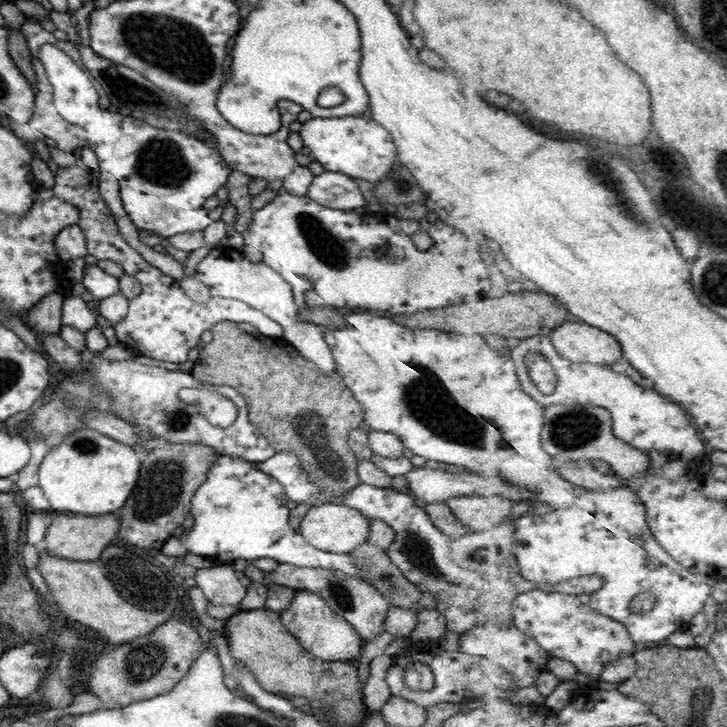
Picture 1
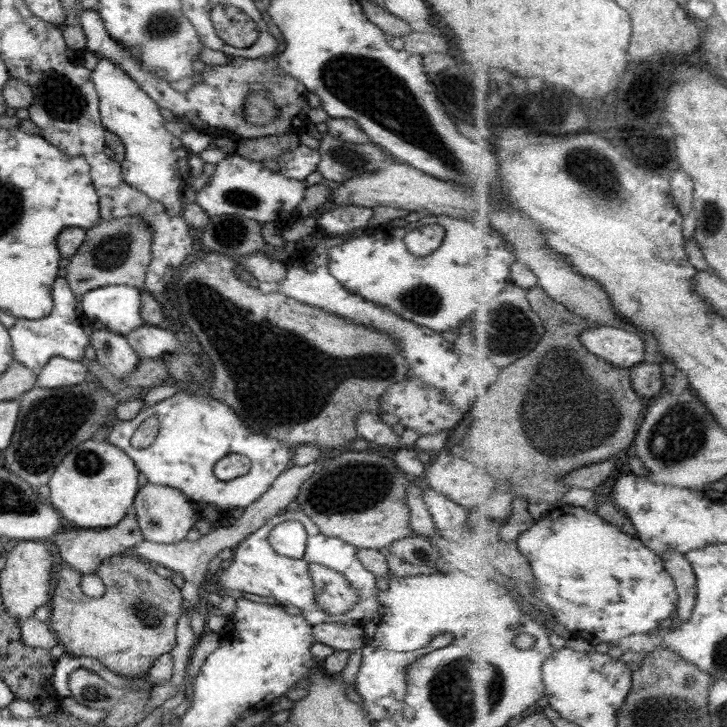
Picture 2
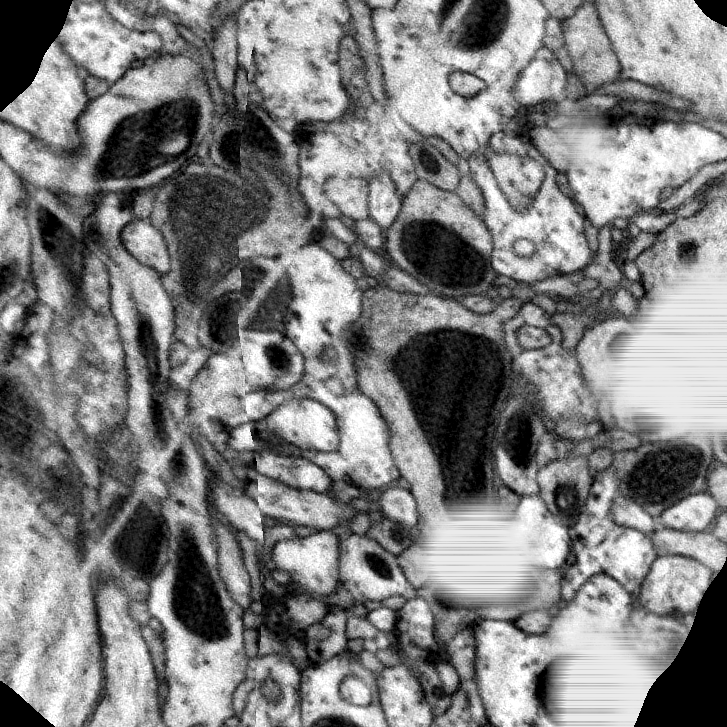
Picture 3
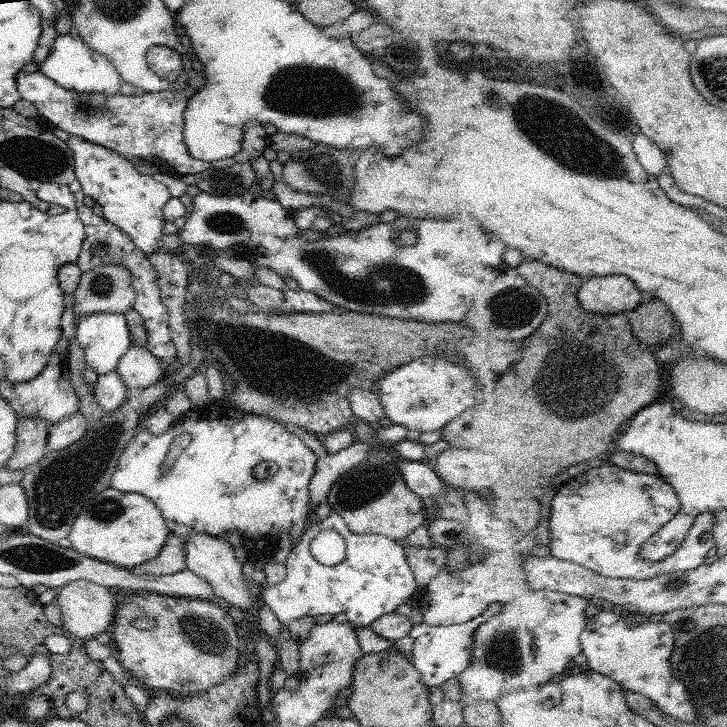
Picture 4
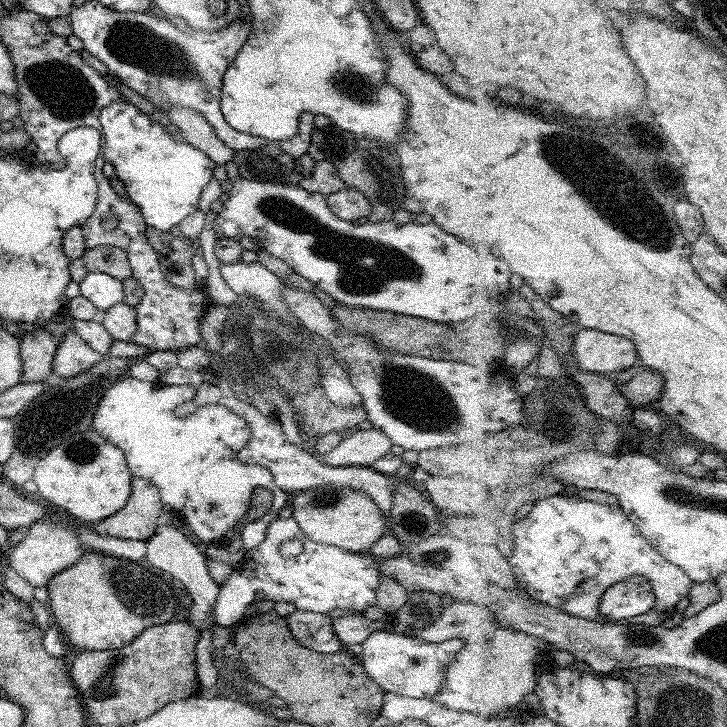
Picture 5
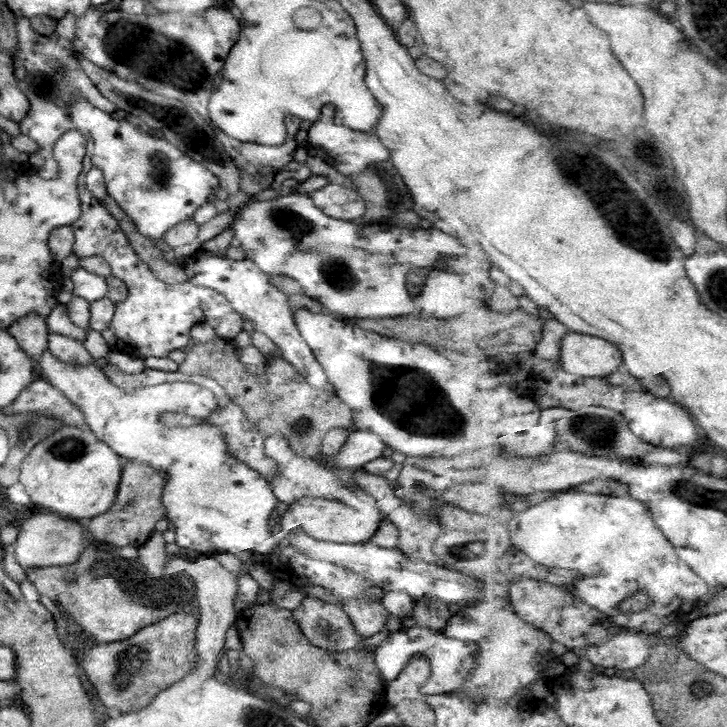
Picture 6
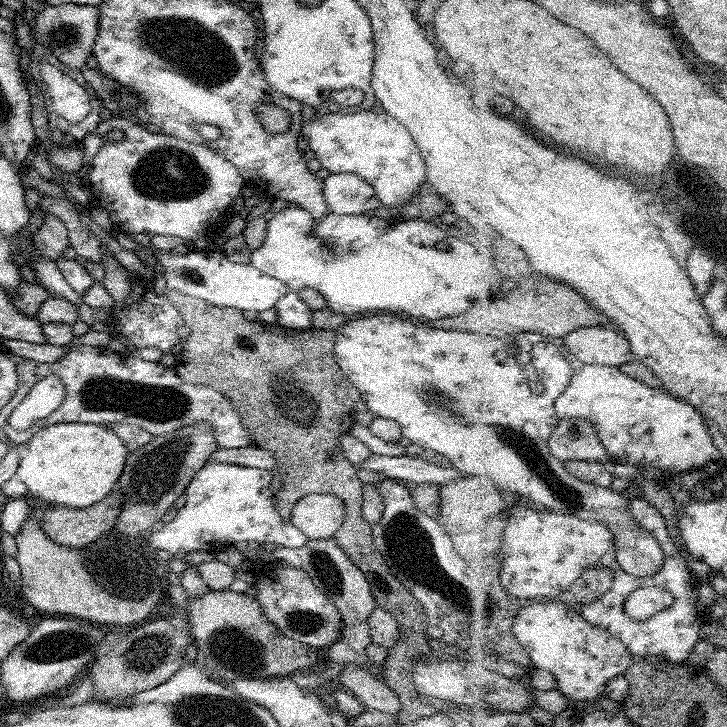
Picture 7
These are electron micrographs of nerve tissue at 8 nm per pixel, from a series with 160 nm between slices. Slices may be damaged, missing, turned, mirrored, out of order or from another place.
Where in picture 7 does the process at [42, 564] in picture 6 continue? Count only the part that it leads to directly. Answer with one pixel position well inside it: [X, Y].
[73, 528]

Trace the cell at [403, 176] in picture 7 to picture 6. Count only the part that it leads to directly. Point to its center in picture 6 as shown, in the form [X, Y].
[350, 153]

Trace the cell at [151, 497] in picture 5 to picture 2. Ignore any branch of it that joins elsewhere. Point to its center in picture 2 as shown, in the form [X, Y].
[83, 550]

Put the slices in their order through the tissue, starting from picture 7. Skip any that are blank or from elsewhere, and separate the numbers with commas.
7, 1, 6, 5, 4, 2, 3

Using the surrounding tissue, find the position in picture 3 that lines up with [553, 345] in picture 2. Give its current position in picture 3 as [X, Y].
[197, 284]

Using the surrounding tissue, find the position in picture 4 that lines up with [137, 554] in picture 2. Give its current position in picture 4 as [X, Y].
[186, 587]

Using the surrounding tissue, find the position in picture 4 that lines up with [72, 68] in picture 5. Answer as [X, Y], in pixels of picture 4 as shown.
[36, 137]

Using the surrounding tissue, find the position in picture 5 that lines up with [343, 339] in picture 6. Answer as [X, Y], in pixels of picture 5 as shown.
[352, 336]

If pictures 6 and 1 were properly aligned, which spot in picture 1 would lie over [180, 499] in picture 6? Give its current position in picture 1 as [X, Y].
[199, 502]

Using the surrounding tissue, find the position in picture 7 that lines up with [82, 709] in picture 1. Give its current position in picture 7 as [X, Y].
[68, 715]

